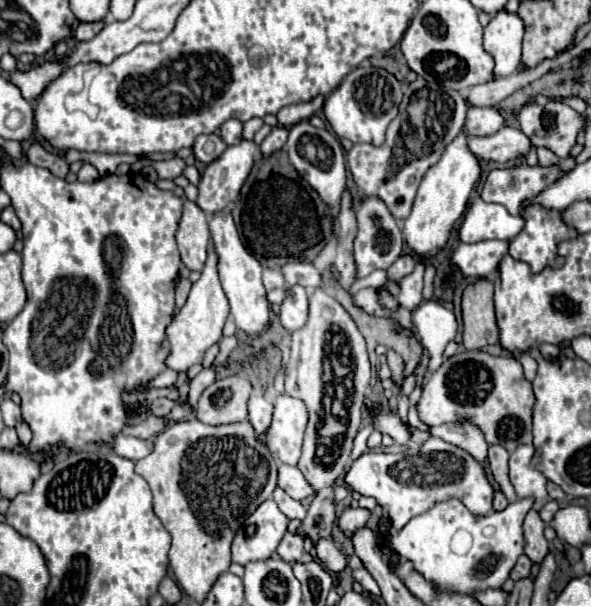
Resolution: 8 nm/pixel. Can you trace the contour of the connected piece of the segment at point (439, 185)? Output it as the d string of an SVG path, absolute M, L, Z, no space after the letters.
M459 133L455 141L451 141L437 165L433 165L427 175L423 177L423 183L417 191L411 215L403 223L403 235L409 245L409 249L419 257L419 259L429 259L435 257L449 241L451 231L455 227L455 221L461 219L469 195L479 179L479 161L477 157L467 149L467 135Z

